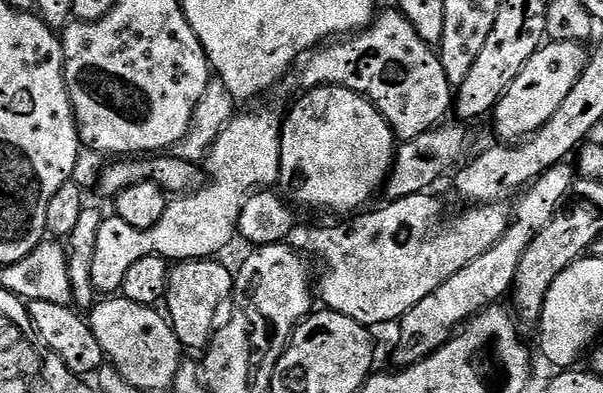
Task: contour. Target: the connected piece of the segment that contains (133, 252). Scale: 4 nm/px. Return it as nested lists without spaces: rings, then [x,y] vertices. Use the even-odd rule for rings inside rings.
[[[271,109],[242,113],[231,118],[207,154],[205,173],[215,181],[208,185],[206,182],[186,195],[176,196],[168,204],[165,215],[148,229],[129,227],[125,219],[114,215],[101,223],[91,268],[91,282],[96,294],[118,294],[129,267],[133,267],[137,259],[166,257],[171,263],[201,261],[214,258],[231,240],[236,240],[243,204],[256,190],[266,190],[278,182],[281,163],[281,117]]]

